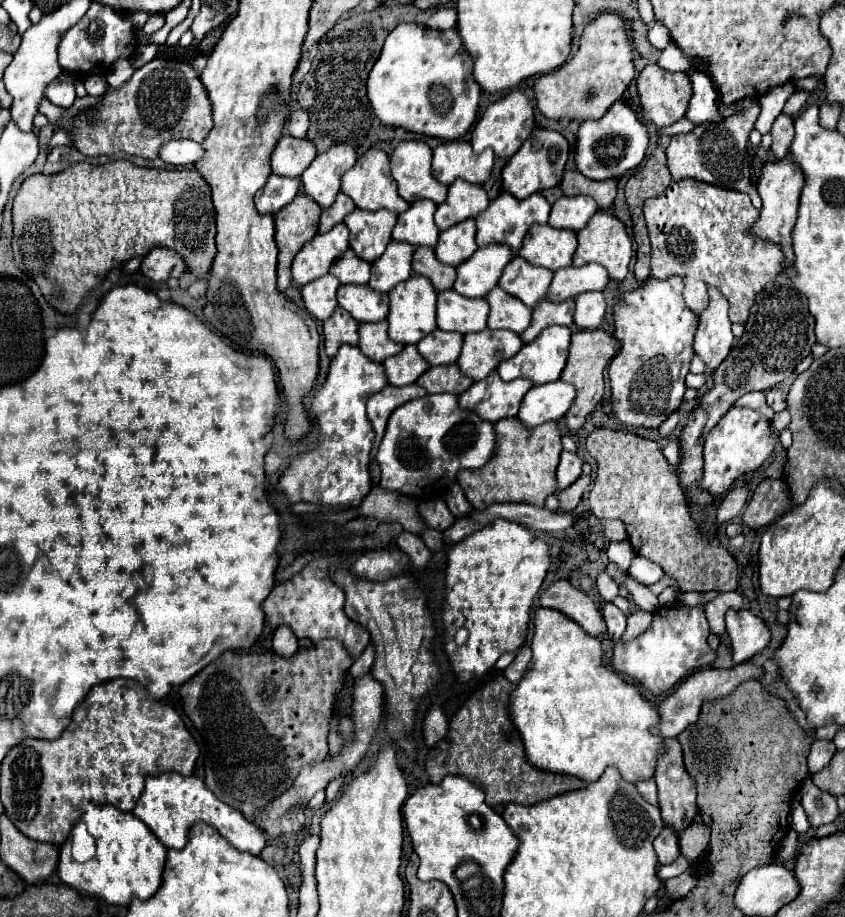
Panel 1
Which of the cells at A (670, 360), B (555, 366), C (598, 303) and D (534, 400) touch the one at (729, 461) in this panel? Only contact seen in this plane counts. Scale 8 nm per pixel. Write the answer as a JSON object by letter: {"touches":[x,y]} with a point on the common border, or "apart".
{"A":"apart","B":"apart","C":"apart","D":"apart"}

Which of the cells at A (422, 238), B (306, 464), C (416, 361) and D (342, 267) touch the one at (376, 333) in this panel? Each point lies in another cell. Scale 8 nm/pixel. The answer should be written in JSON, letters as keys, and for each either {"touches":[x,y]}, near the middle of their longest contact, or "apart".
{"A":"apart","B":{"touches":[368,356]},"C":{"touches":[393,354]},"D":"apart"}

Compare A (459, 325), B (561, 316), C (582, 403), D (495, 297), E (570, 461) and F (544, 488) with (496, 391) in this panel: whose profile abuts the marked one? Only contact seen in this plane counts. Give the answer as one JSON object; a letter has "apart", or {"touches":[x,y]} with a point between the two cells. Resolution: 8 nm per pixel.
{"A":"apart","B":"apart","C":"apart","D":"apart","E":"apart","F":{"touches":[505,417]}}

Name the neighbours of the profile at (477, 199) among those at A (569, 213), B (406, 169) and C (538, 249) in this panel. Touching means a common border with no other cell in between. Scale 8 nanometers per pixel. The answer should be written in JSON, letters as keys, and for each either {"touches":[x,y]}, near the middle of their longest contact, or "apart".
{"A":"apart","B":{"touches":[445,198]},"C":"apart"}

